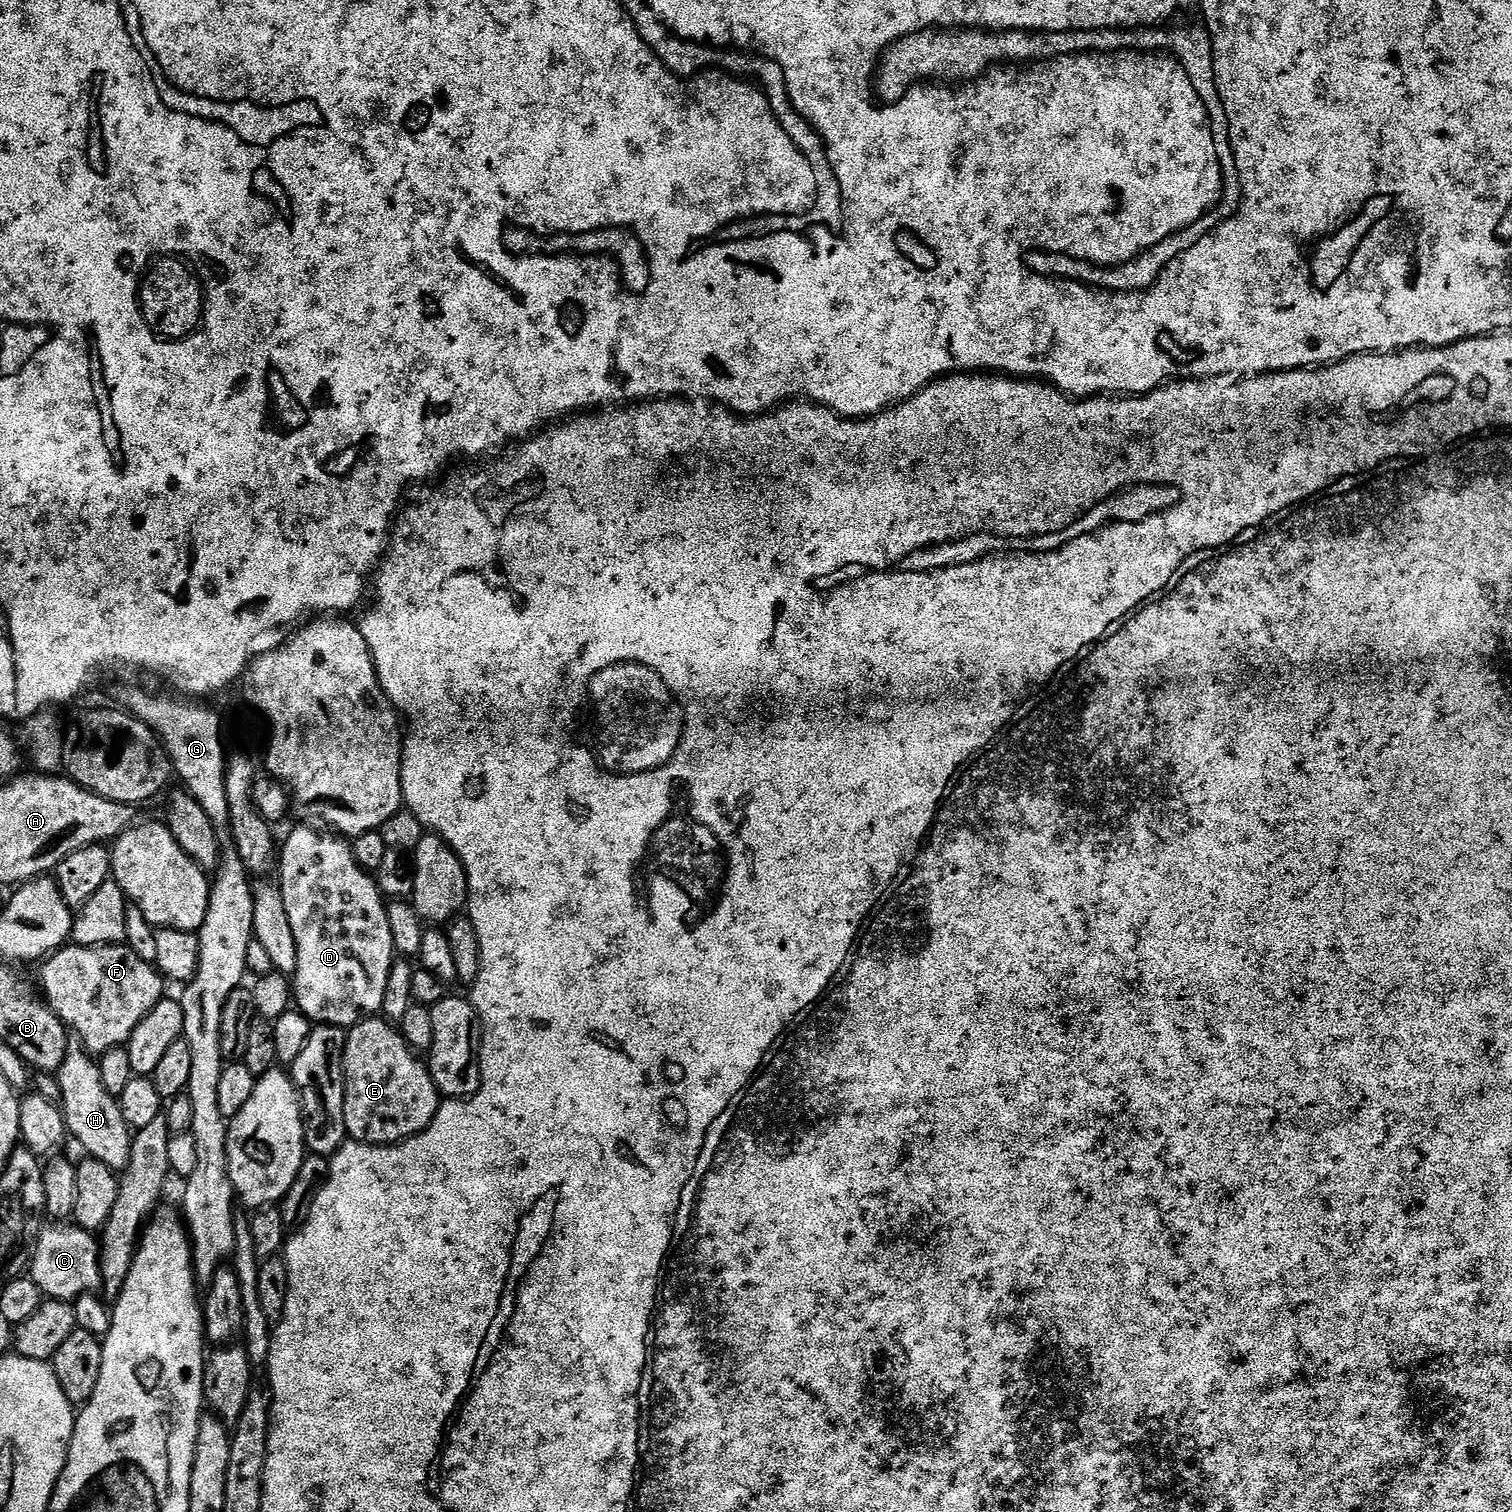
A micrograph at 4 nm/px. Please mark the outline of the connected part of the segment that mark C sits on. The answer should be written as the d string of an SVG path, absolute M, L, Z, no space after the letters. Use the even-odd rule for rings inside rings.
M68 1222L61 1224L61 1228L41 1227L30 1253L30 1278L45 1297L72 1302L83 1292L95 1293L99 1289L100 1249L93 1233Z

